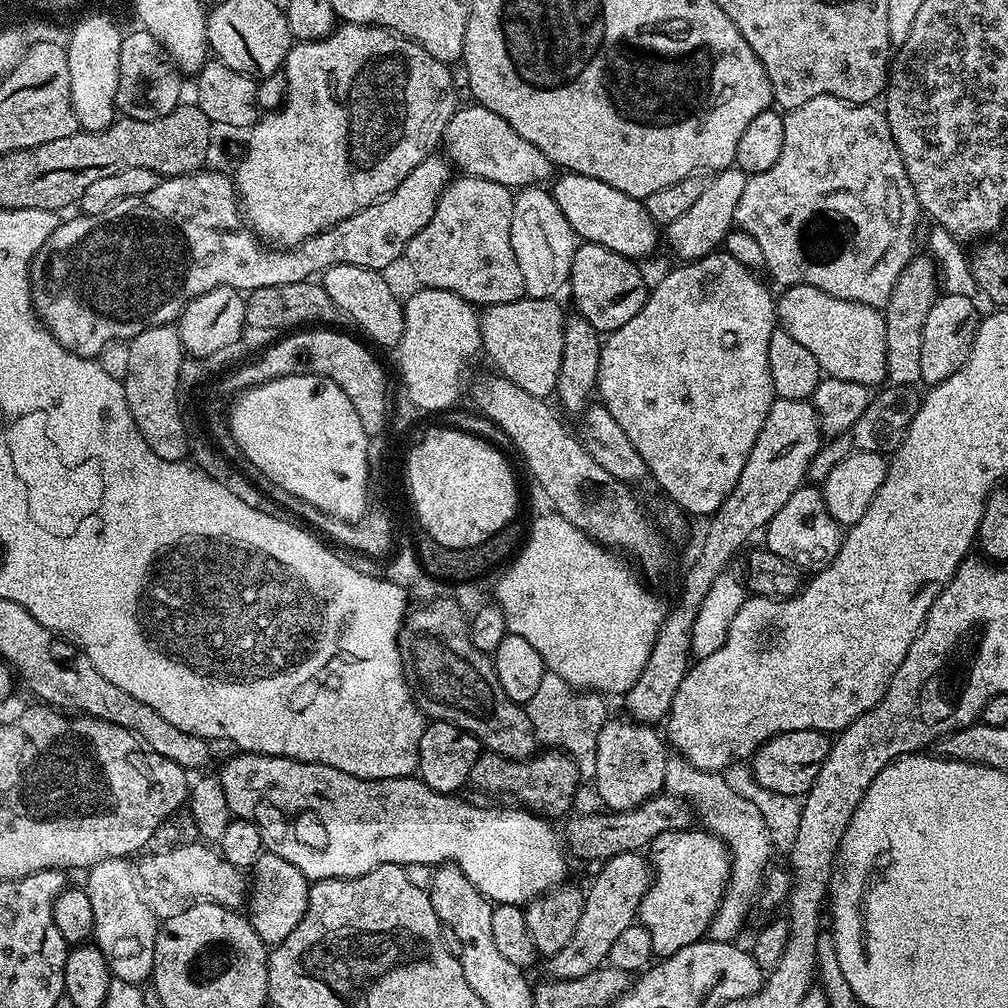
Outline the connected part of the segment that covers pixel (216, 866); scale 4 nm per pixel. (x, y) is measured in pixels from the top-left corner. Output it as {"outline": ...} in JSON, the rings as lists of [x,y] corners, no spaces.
{"outline":[[[180,842],[175,846],[177,848],[168,848],[165,852],[154,853],[153,856],[145,855],[143,857],[145,860],[138,864],[139,884],[143,889],[143,897],[157,918],[171,916],[174,906],[183,905],[185,902],[205,900],[211,904],[237,910],[245,907],[250,884],[241,869],[226,862],[226,858],[207,843]]]}

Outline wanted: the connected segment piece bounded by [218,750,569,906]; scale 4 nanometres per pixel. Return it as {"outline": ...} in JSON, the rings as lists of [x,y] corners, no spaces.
{"outline":[[[243,750],[235,753],[218,772],[218,779],[225,791],[226,800],[229,803],[231,815],[237,820],[245,820],[254,826],[258,826],[258,834],[264,839],[264,848],[280,858],[286,859],[291,865],[296,866],[309,882],[317,880],[353,880],[370,870],[374,870],[383,864],[398,864],[407,866],[410,864],[426,864],[439,866],[441,864],[455,864],[466,874],[466,878],[479,892],[493,905],[519,904],[527,905],[529,900],[536,899],[543,892],[549,892],[558,884],[565,883],[568,872],[568,860],[562,836],[551,828],[553,826],[545,817],[536,815],[523,806],[516,808],[483,808],[480,804],[471,804],[463,800],[460,794],[445,794],[430,790],[430,786],[423,784],[415,775],[399,776],[398,778],[386,778],[385,780],[363,780],[357,776],[346,774],[342,770],[334,770],[334,766],[315,764],[314,762],[302,762],[289,756],[264,756],[260,752],[246,752]]]}

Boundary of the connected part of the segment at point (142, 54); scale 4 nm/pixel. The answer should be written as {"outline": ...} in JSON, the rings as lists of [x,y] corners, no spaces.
{"outline":[[[146,30],[127,33],[120,47],[120,73],[118,74],[117,109],[124,116],[135,120],[162,118],[176,109],[181,103],[181,73],[168,59],[168,53]]]}

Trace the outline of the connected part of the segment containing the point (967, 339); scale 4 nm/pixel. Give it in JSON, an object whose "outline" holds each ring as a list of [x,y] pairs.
{"outline":[[[962,294],[937,295],[934,306],[930,306],[930,315],[926,317],[926,326],[922,326],[922,354],[920,355],[920,378],[925,385],[940,384],[950,374],[958,374],[970,358],[976,327],[982,316],[976,313],[977,301]]]}

